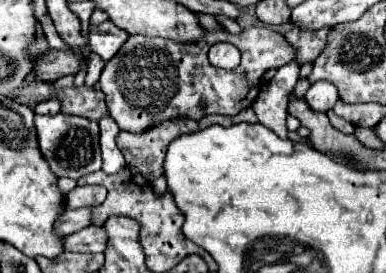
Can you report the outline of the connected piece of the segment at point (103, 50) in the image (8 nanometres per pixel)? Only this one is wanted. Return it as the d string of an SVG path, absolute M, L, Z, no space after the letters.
M101 23L97 27L91 27L89 31L91 31L89 37L93 37L89 47L103 61L109 61L117 53L117 49L125 43L125 37L127 37L127 33L117 29L113 23Z

